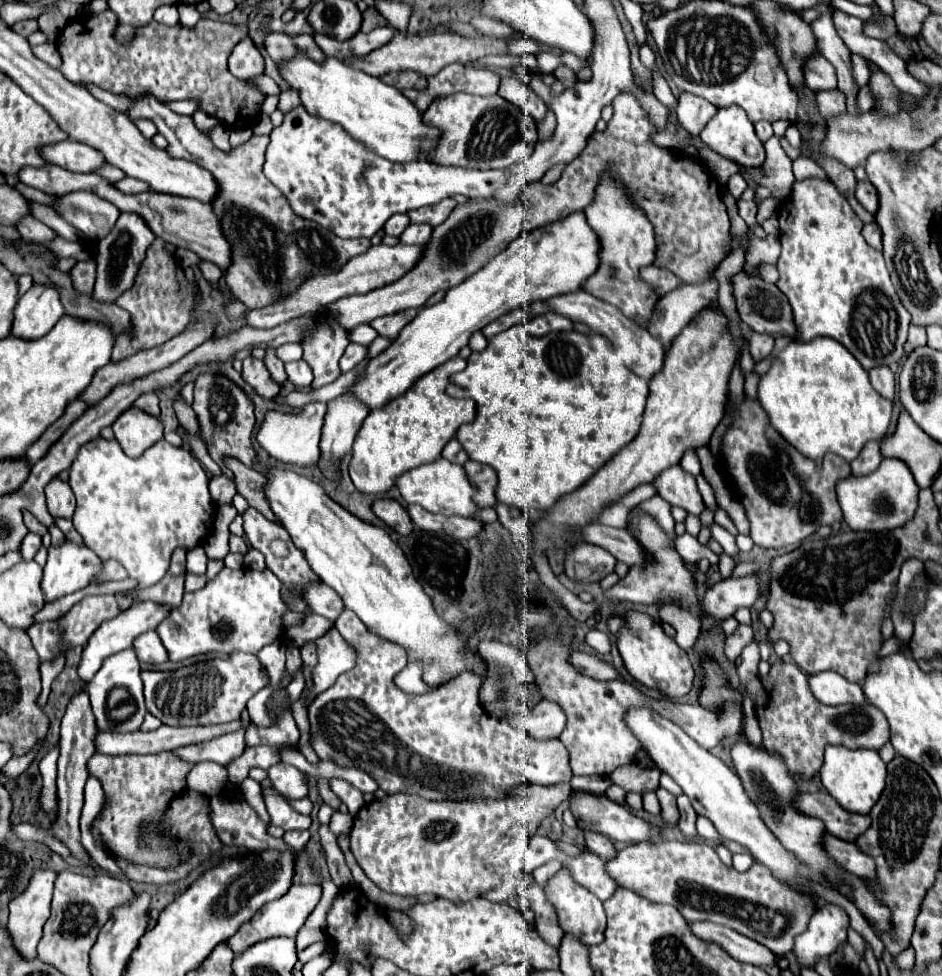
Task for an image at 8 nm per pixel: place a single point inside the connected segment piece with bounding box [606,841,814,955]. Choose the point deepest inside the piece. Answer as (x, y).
(688, 875)

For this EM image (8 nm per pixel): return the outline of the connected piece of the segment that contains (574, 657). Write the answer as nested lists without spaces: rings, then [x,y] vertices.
[[[574,651],[574,653],[570,655],[570,663],[572,663],[576,669],[580,669],[580,673],[590,675],[590,677],[594,677],[594,679],[604,679],[604,681],[608,681],[608,679],[618,679],[618,677],[620,677],[612,663],[606,663],[606,661],[602,661],[600,657],[590,655],[590,653],[586,653],[586,651]]]

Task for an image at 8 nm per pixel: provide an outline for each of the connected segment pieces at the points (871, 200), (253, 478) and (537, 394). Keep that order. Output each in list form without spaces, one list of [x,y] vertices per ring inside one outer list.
[[[860,181],[858,187],[856,187],[856,199],[860,201],[860,205],[870,211],[872,215],[876,213],[876,207],[878,207],[878,191],[876,187],[872,187],[870,181]]]
[[[232,457],[228,461],[224,461],[224,467],[232,471],[234,485],[238,489],[238,493],[248,501],[248,505],[252,505],[258,511],[264,511],[264,515],[268,519],[276,521],[268,507],[268,501],[264,499],[264,493],[262,493],[262,483],[264,483],[262,475],[256,469],[240,463],[240,459],[232,459]]]
[[[514,325],[506,331],[490,337],[488,341],[490,343],[484,351],[480,351],[480,353],[474,351],[468,357],[468,365],[464,371],[452,375],[452,385],[448,385],[448,389],[446,389],[446,393],[450,397],[470,397],[476,401],[474,421],[468,425],[462,425],[456,433],[456,439],[462,443],[462,447],[470,455],[470,459],[486,463],[498,471],[498,487],[496,487],[498,503],[514,505],[514,507],[520,507],[522,511],[546,511],[560,499],[560,495],[570,493],[570,491],[578,489],[580,485],[584,485],[608,459],[612,459],[626,443],[630,443],[636,437],[636,433],[640,431],[640,425],[642,425],[642,413],[644,413],[644,405],[648,399],[648,381],[644,377],[638,377],[636,373],[628,371],[628,367],[624,367],[624,363],[620,363],[614,357],[612,343],[608,343],[608,339],[604,339],[604,335],[598,335],[598,333],[584,335],[578,331],[568,331],[568,333],[548,333],[544,337],[532,337],[532,335],[528,335],[524,325]]]

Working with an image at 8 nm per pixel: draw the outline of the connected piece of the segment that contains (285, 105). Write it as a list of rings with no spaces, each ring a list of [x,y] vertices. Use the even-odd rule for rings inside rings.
[[[286,89],[286,91],[282,91],[282,93],[280,93],[278,109],[280,109],[282,113],[286,113],[286,111],[294,109],[296,105],[300,105],[300,93],[298,93],[298,91],[290,91],[290,89]]]

